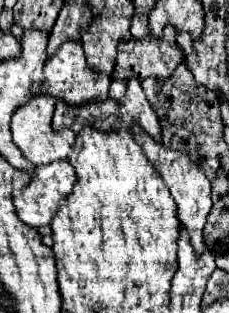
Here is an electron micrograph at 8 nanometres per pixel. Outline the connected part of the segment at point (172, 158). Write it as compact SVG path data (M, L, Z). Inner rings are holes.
M133 122L131 126L135 138L137 138L137 144L141 144L141 148L145 150L147 158L155 164L155 168L161 172L161 176L165 178L165 182L169 184L169 190L171 190L171 196L177 204L177 214L179 214L179 220L183 222L183 226L187 228L189 236L191 236L191 244L195 248L197 254L201 254L205 250L205 242L203 242L203 226L205 226L205 218L211 210L211 184L209 180L205 178L205 172L203 168L197 168L195 162L191 162L189 156L185 156L187 152L183 150L173 150L173 148L167 148L167 146L159 146L159 142L155 142L149 134L143 132L143 128Z

